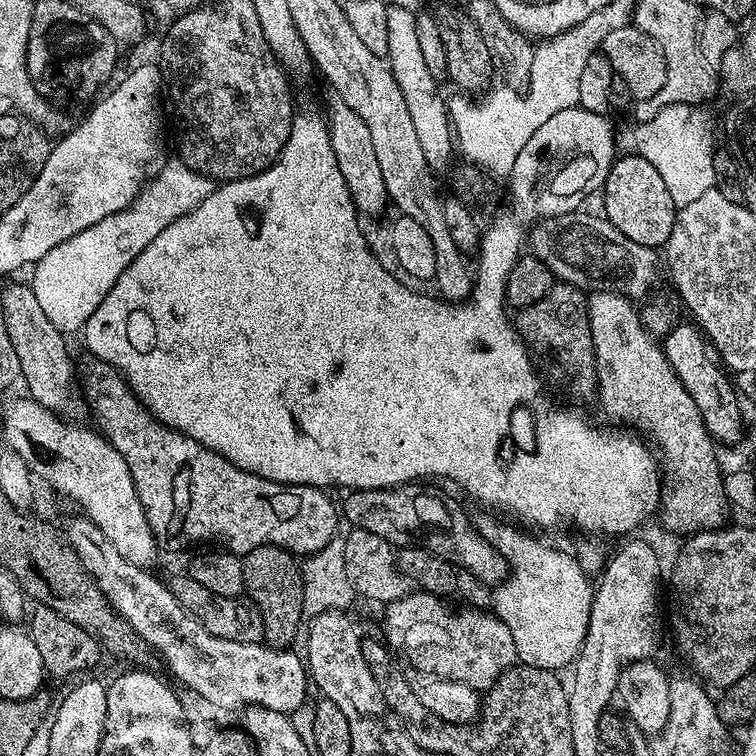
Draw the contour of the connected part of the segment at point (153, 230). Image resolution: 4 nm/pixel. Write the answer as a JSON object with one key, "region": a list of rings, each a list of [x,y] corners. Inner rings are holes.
{"region":[[[168,158],[161,163],[160,171],[141,188],[131,205],[113,216],[76,232],[68,240],[54,246],[31,269],[30,287],[38,306],[46,318],[65,334],[79,333],[85,322],[102,306],[102,298],[110,294],[110,286],[118,282],[118,274],[178,218],[197,208],[214,187],[208,177],[190,170],[178,158]]]}

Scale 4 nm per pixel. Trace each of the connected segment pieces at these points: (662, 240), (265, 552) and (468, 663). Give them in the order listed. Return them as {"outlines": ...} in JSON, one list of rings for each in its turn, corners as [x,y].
{"outlines":[[[[629,154],[621,155],[612,164],[608,171],[608,177],[602,189],[604,196],[603,215],[630,242],[638,242],[638,246],[647,248],[663,249],[670,238],[670,230],[674,230],[676,213],[678,211],[674,198],[670,198],[670,193],[666,190],[666,185],[662,183],[662,177],[646,158]]],[[[263,544],[250,550],[243,557],[244,561],[244,590],[250,597],[251,607],[258,610],[262,616],[264,643],[269,648],[291,649],[296,635],[301,635],[305,623],[304,614],[304,583],[300,573],[301,565],[297,557],[284,548],[273,544]]],[[[413,590],[408,595],[398,598],[383,609],[383,639],[393,653],[401,652],[418,671],[424,672],[420,674],[441,680],[457,680],[471,688],[487,690],[496,683],[503,672],[517,663],[514,634],[510,634],[508,627],[491,611],[475,612],[472,608],[464,608],[461,612],[455,612],[448,603],[447,599],[432,592],[419,590]]]]}

